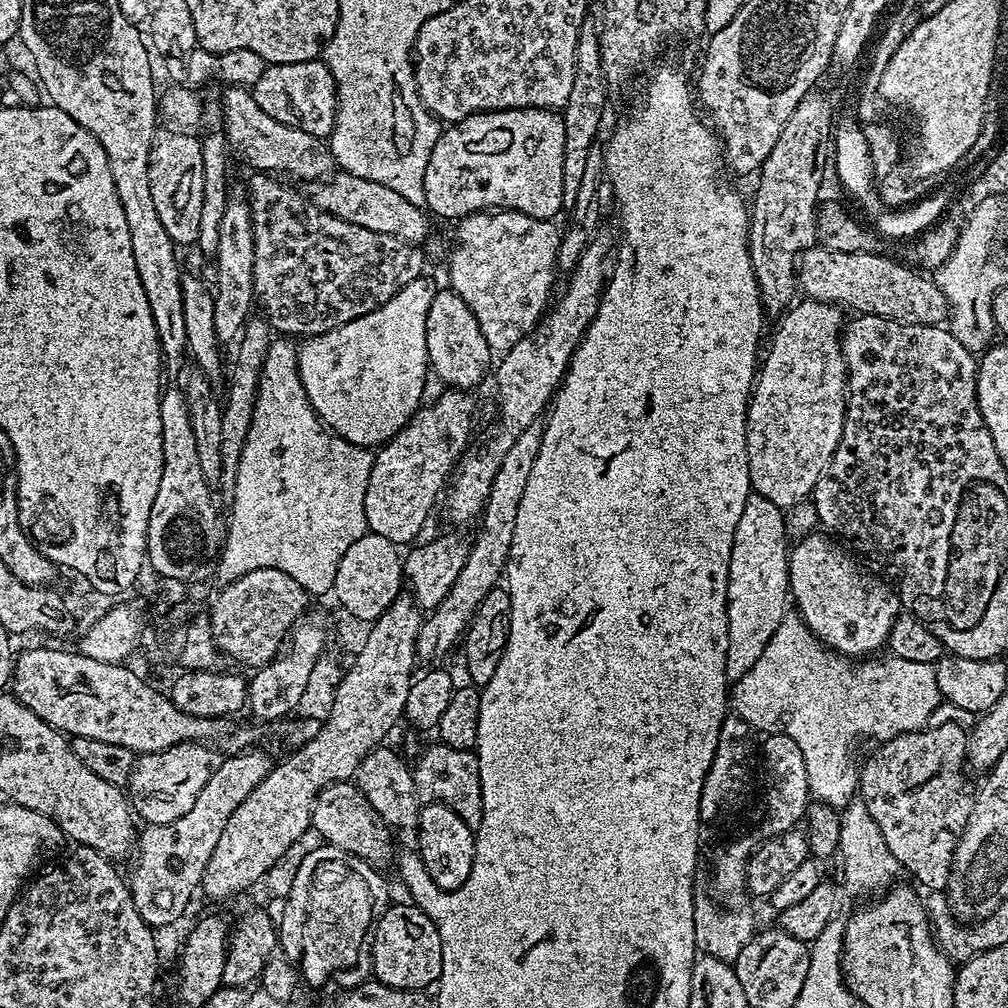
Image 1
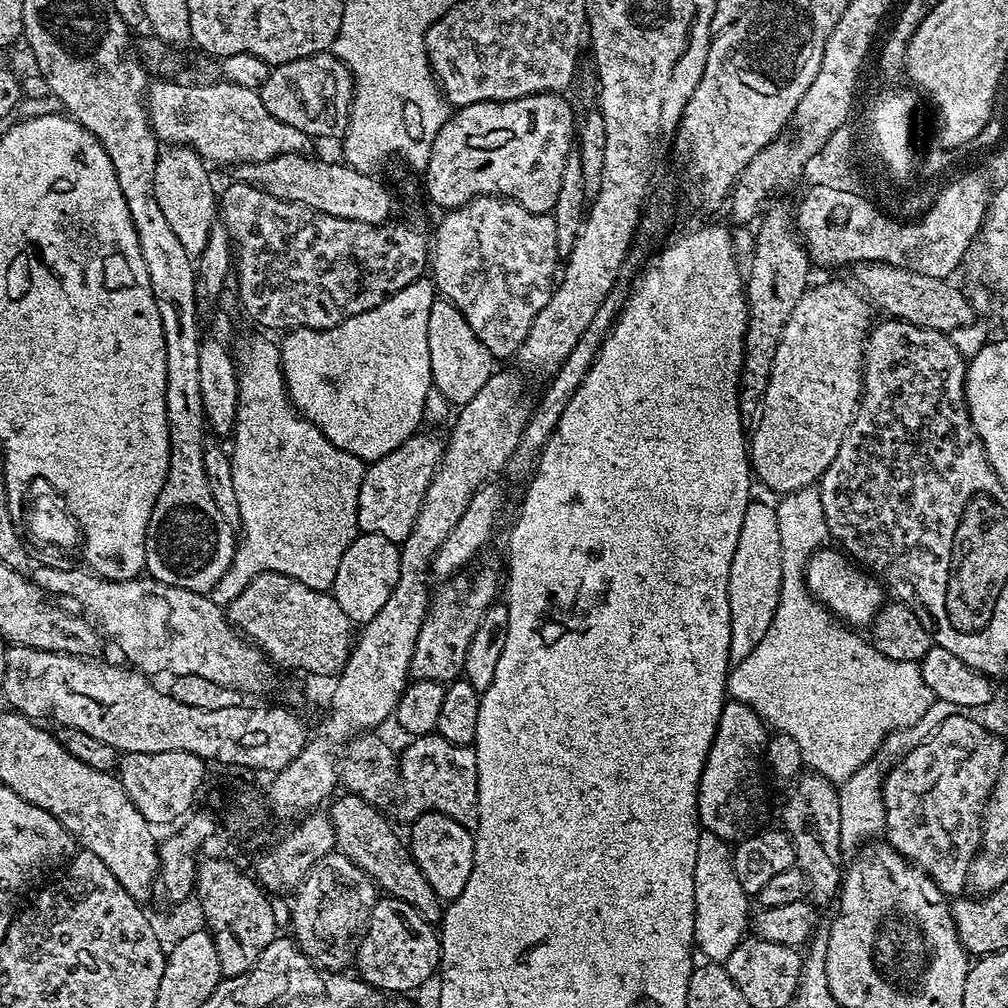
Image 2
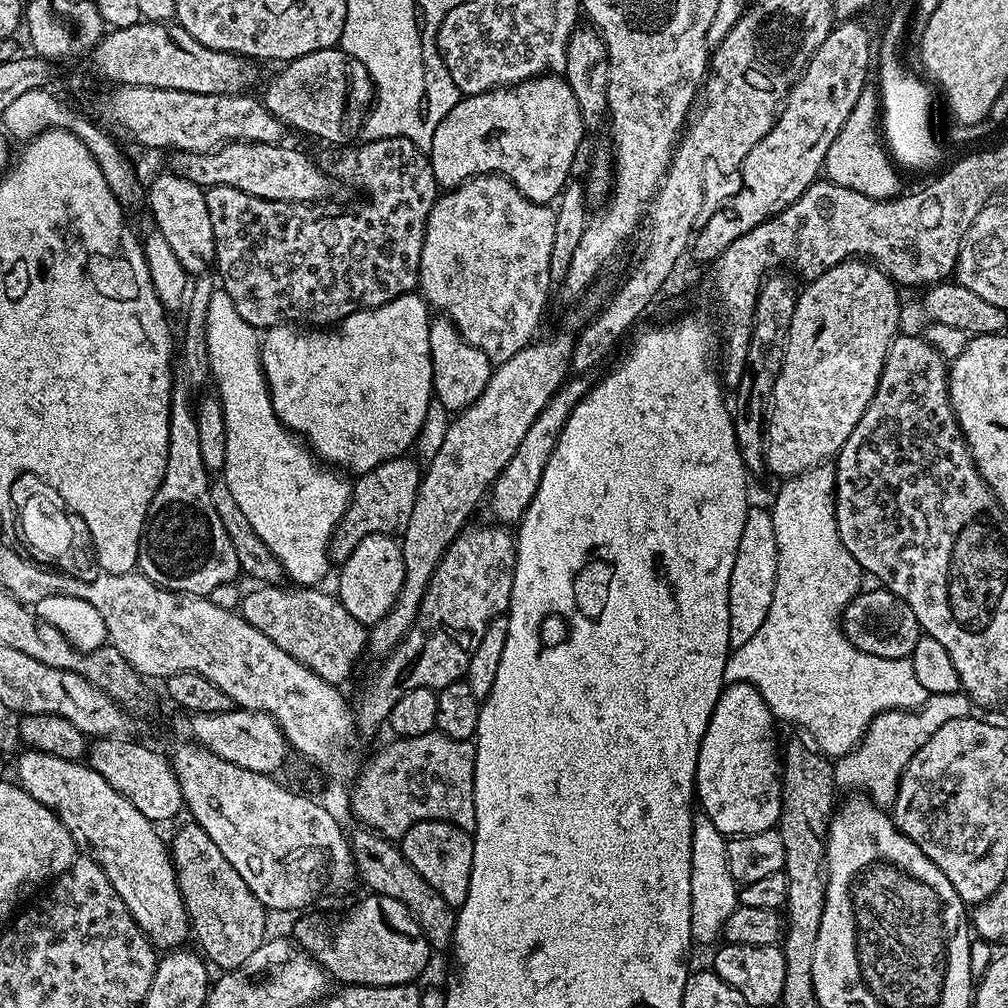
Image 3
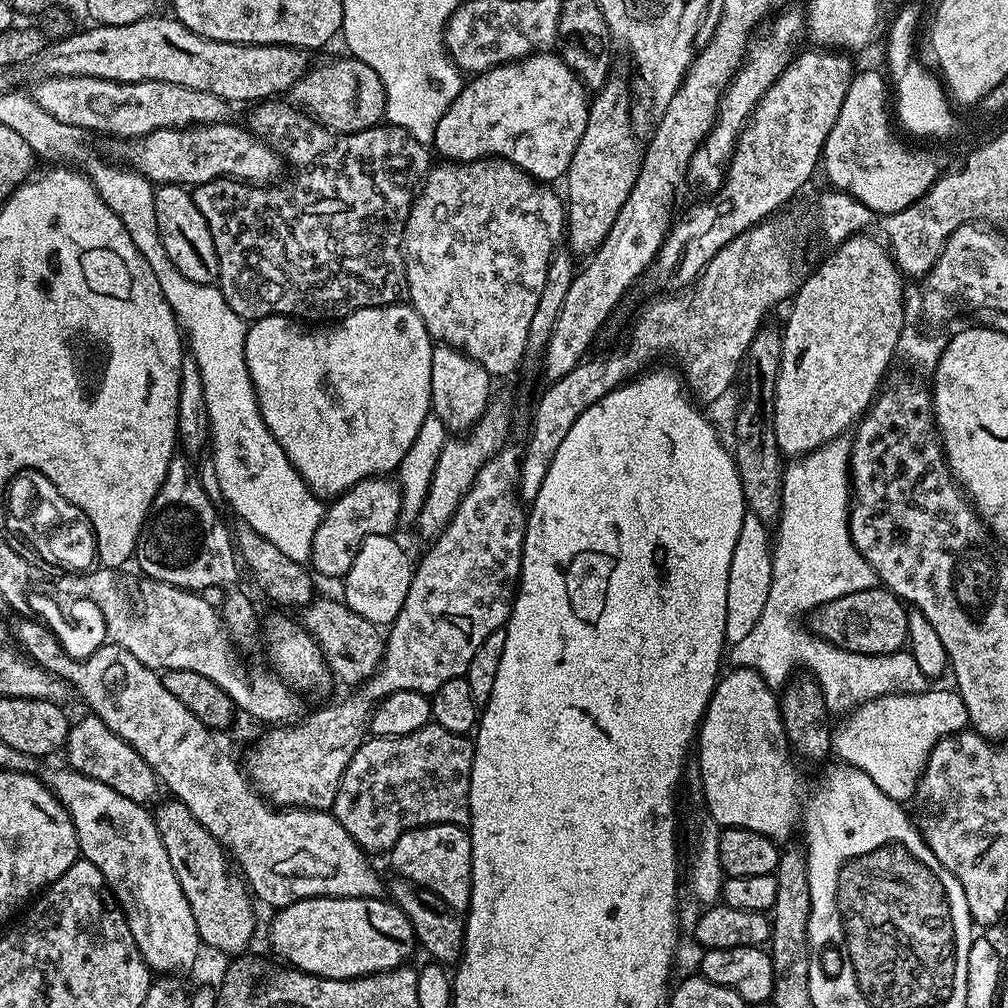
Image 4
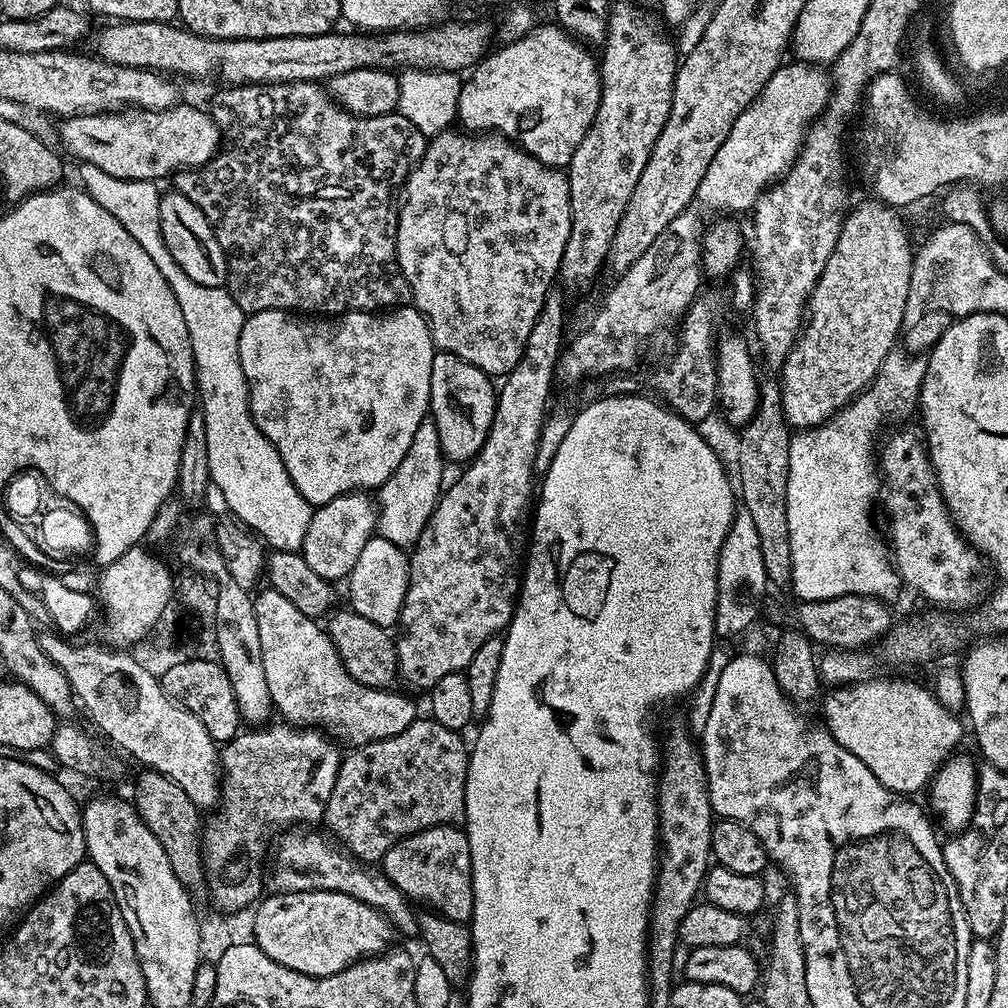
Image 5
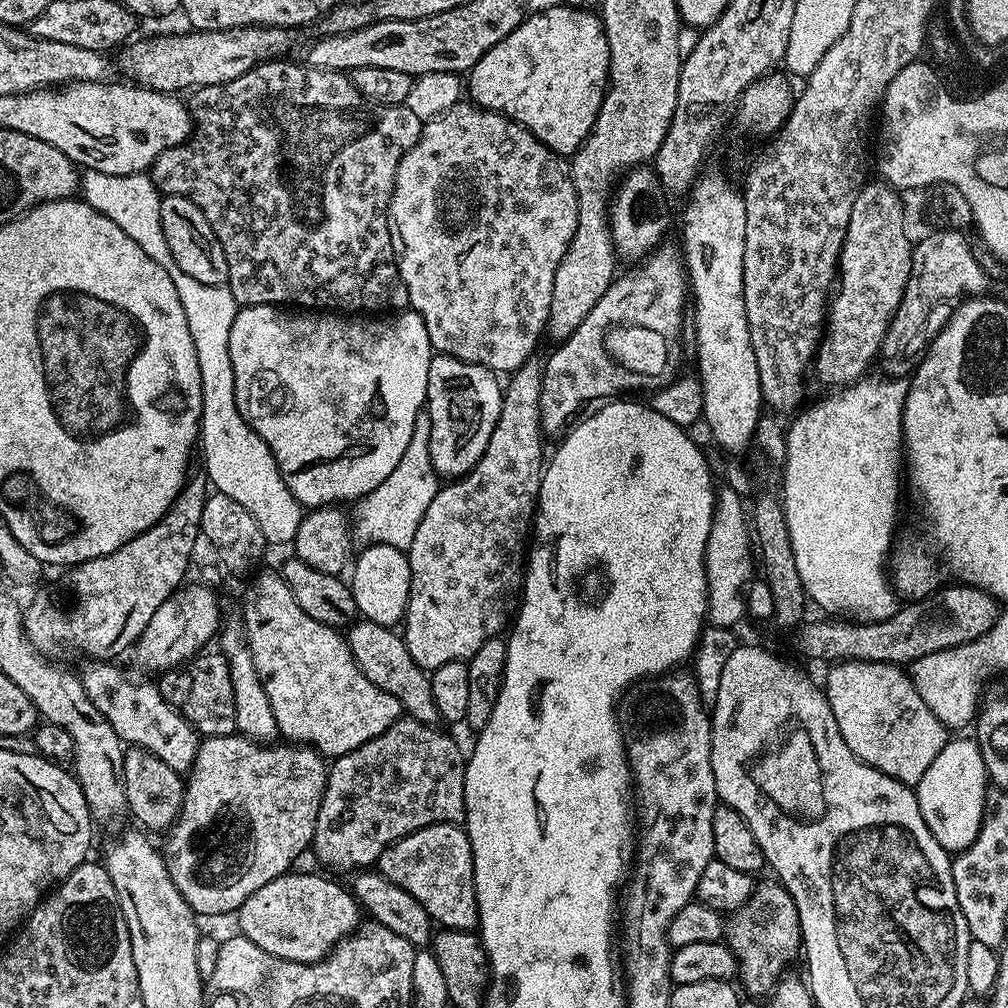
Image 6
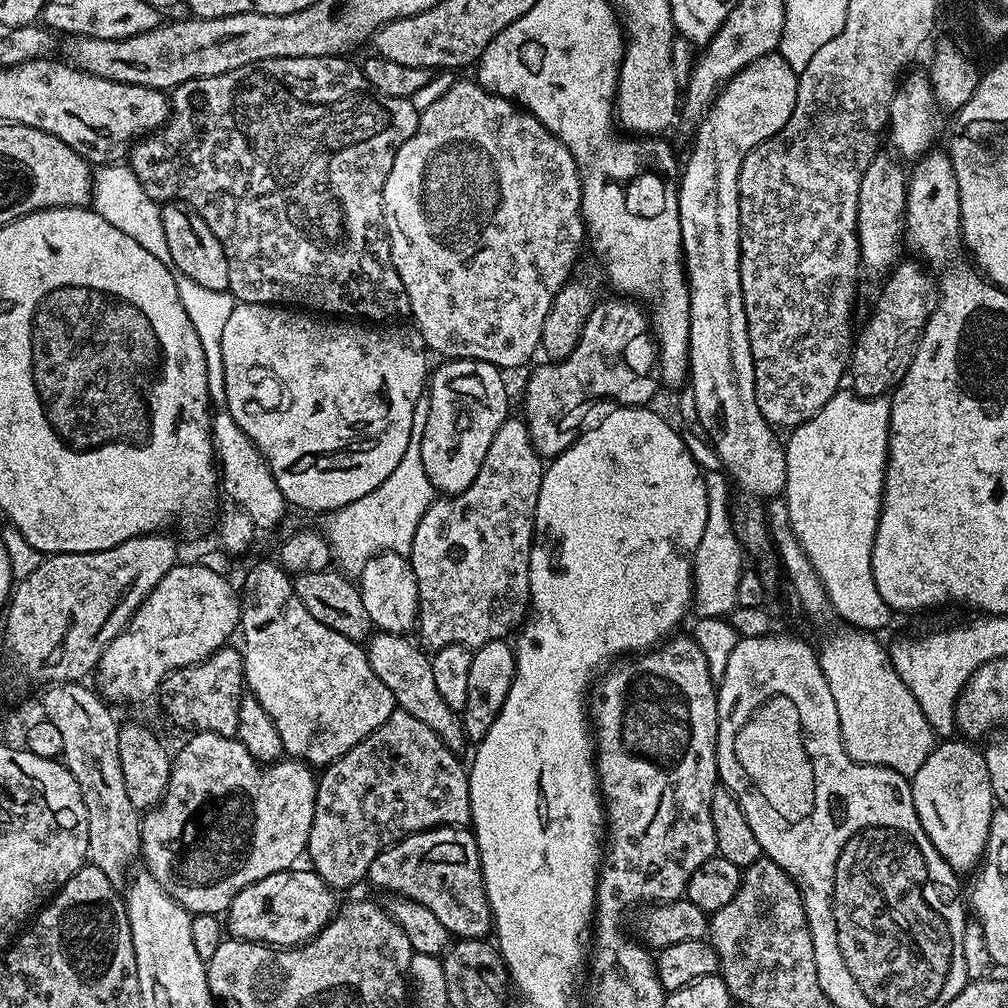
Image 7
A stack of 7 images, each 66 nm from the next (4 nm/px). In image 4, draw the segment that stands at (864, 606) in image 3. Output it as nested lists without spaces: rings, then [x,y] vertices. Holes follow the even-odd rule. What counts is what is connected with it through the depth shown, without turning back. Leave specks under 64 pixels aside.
[[[883,586],[858,590],[854,594],[846,594],[842,598],[834,598],[822,606],[812,609],[807,613],[806,624],[816,636],[821,636],[828,644],[833,644],[833,649],[841,652],[853,652],[862,655],[890,655],[892,652],[901,651],[909,643],[908,638],[908,608],[899,596],[889,592]]]

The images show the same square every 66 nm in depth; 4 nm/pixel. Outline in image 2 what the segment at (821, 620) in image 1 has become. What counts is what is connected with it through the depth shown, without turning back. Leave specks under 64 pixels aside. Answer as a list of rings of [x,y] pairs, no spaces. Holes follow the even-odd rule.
[[[825,546],[820,551],[813,552],[812,557],[808,560],[808,571],[804,574],[804,582],[807,584],[809,592],[829,612],[835,614],[839,619],[841,616],[848,624],[871,625],[876,613],[886,603],[885,589],[882,587],[881,581],[875,575],[865,571],[863,567],[853,563],[843,551],[832,546]]]

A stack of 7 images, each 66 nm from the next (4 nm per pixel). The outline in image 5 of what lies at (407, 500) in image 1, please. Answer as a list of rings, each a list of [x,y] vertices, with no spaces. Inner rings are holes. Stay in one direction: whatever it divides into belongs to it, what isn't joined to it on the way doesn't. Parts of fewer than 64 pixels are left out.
[[[367,491],[347,492],[330,502],[319,505],[310,518],[310,526],[306,526],[306,538],[302,538],[300,555],[306,558],[307,564],[322,578],[333,582],[347,581],[354,570],[354,562],[358,562],[358,554],[362,554],[362,546],[372,539],[376,532],[376,513],[378,504],[372,500]]]

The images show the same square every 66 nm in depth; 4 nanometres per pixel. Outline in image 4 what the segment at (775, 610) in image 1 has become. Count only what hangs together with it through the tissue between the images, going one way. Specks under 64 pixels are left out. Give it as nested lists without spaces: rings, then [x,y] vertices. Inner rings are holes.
[[[748,514],[742,522],[742,530],[738,530],[738,542],[734,545],[734,558],[730,558],[730,582],[726,586],[726,634],[725,641],[729,645],[742,642],[746,634],[758,622],[762,614],[762,606],[766,606],[766,598],[772,581],[772,548],[768,544],[770,528],[762,522],[762,518]]]

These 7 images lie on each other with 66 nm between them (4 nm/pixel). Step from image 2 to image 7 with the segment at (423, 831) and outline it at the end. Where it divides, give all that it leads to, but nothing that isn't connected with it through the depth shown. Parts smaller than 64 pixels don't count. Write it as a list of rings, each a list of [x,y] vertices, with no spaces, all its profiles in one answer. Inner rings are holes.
[[[463,827],[429,828],[426,832],[414,832],[411,836],[398,841],[397,844],[383,848],[374,858],[374,862],[370,862],[366,880],[374,887],[381,888],[384,894],[405,896],[426,906],[426,910],[431,910],[453,937],[478,940],[487,937],[492,932],[492,911],[484,889],[476,838],[471,831]]]

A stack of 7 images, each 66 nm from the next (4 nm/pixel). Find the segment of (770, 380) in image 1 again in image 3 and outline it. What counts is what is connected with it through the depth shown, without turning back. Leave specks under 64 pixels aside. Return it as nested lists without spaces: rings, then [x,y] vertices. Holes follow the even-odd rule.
[[[849,258],[843,260],[838,266],[834,266],[830,270],[826,270],[822,273],[817,280],[803,285],[802,291],[796,297],[794,318],[790,322],[790,334],[788,335],[788,345],[784,351],[782,370],[774,382],[772,402],[766,417],[764,463],[769,473],[772,471],[774,475],[780,476],[779,478],[787,478],[789,476],[802,474],[811,468],[816,468],[819,464],[831,461],[836,453],[839,452],[840,447],[846,442],[846,438],[850,438],[854,426],[858,426],[858,422],[862,418],[866,406],[870,406],[870,402],[878,390],[878,382],[882,374],[884,359],[887,358],[888,351],[892,349],[892,341],[896,339],[898,333],[901,331],[900,296],[896,291],[898,291],[898,288],[893,280],[891,280],[881,268],[876,267],[875,264],[863,258]]]

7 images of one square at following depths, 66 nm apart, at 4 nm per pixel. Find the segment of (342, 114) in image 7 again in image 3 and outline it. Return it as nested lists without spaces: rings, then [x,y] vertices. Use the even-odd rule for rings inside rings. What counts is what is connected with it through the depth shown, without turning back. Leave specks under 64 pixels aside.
[[[401,136],[368,140],[361,148],[351,148],[344,150],[349,152],[341,154],[336,168],[342,179],[349,180],[356,188],[368,188],[372,195],[372,200],[366,201],[358,212],[354,208],[349,212],[324,212],[325,205],[320,202],[291,204],[285,200],[274,200],[274,206],[282,206],[280,220],[280,216],[268,216],[268,208],[264,206],[262,198],[237,188],[214,186],[205,191],[206,210],[210,210],[210,226],[214,226],[214,268],[220,271],[219,283],[222,290],[230,294],[234,310],[238,310],[238,314],[242,314],[250,326],[267,330],[276,324],[300,321],[308,326],[332,326],[364,308],[377,308],[399,296],[407,296],[417,287],[424,227],[438,195],[432,161],[425,149],[414,146],[414,142]]]

